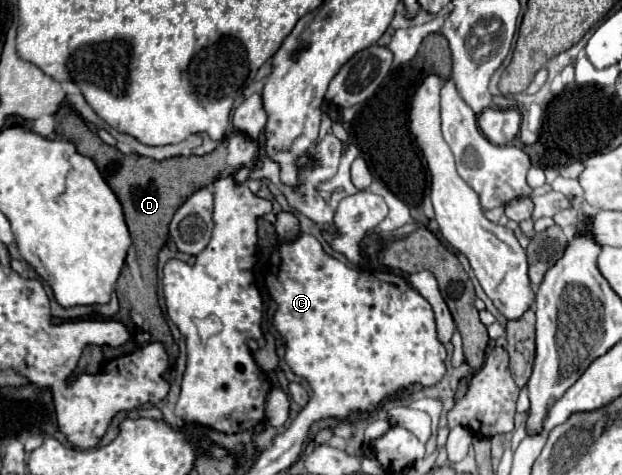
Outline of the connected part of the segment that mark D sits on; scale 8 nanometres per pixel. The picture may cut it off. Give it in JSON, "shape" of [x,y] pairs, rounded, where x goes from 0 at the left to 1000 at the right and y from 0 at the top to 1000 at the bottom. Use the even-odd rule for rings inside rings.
{"shape":[[[98,221],[95,234],[88,238],[88,280],[98,293],[114,297],[130,326],[153,339],[166,377],[175,385],[175,394],[191,415],[191,423],[201,440],[201,461],[204,461],[207,486],[214,495],[214,516],[204,533],[204,558],[207,562],[204,558],[198,562],[195,583],[191,583],[188,604],[185,604],[188,625],[191,625],[191,642],[195,642],[191,672],[198,663],[207,663],[211,672],[227,663],[227,684],[230,684],[230,676],[243,676],[243,697],[240,697],[243,718],[262,722],[265,735],[275,743],[281,735],[281,718],[275,709],[268,676],[262,672],[259,651],[252,646],[256,638],[249,638],[252,634],[252,617],[249,617],[249,608],[252,608],[252,571],[249,571],[252,566],[252,537],[256,537],[256,528],[262,524],[262,516],[268,507],[268,474],[272,474],[272,461],[278,457],[275,448],[281,448],[285,436],[291,436],[291,427],[297,427],[294,419],[310,411],[317,398],[326,398],[326,394],[339,389],[352,373],[365,373],[365,368],[378,364],[378,356],[371,356],[362,343],[365,297],[355,297],[346,318],[339,318],[326,331],[310,331],[310,326],[307,331],[285,331],[285,335],[275,335],[278,343],[275,339],[249,339],[249,335],[223,331],[223,326],[217,326],[217,331],[214,326],[198,326],[191,314],[169,305],[140,267],[140,259],[121,238],[121,229],[114,229],[108,221]],[[243,343],[246,343],[246,360],[243,360]],[[285,368],[291,368],[291,377],[285,377]],[[249,659],[256,663],[256,676],[249,676],[252,672]]]}

